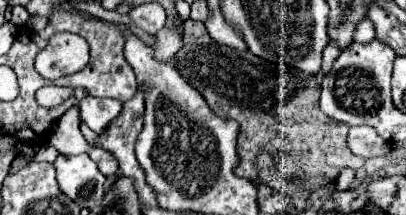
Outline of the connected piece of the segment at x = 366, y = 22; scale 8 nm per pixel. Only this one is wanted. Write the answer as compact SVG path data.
M362 19L356 27L356 33L354 33L354 41L356 43L370 43L372 39L376 37L376 31L372 27L372 21L370 19Z

